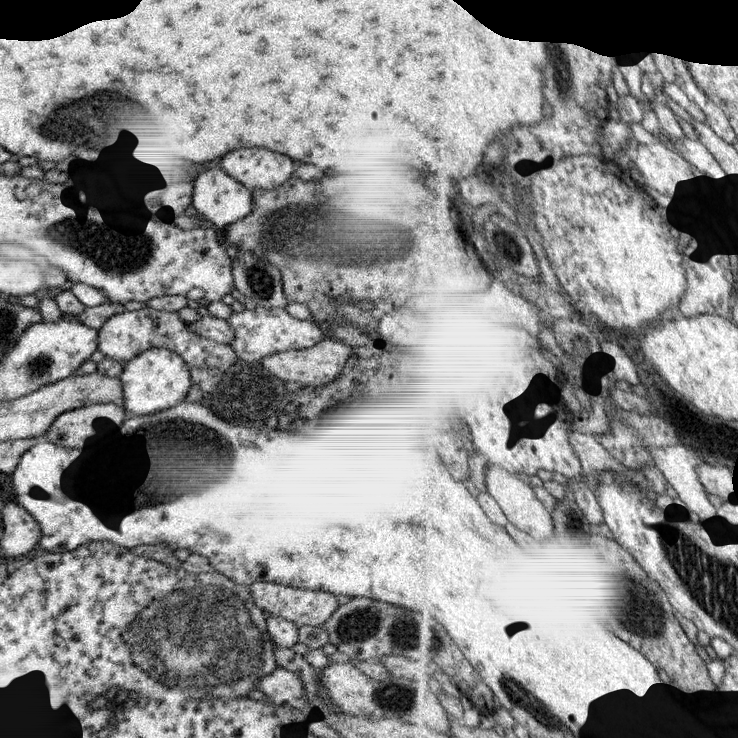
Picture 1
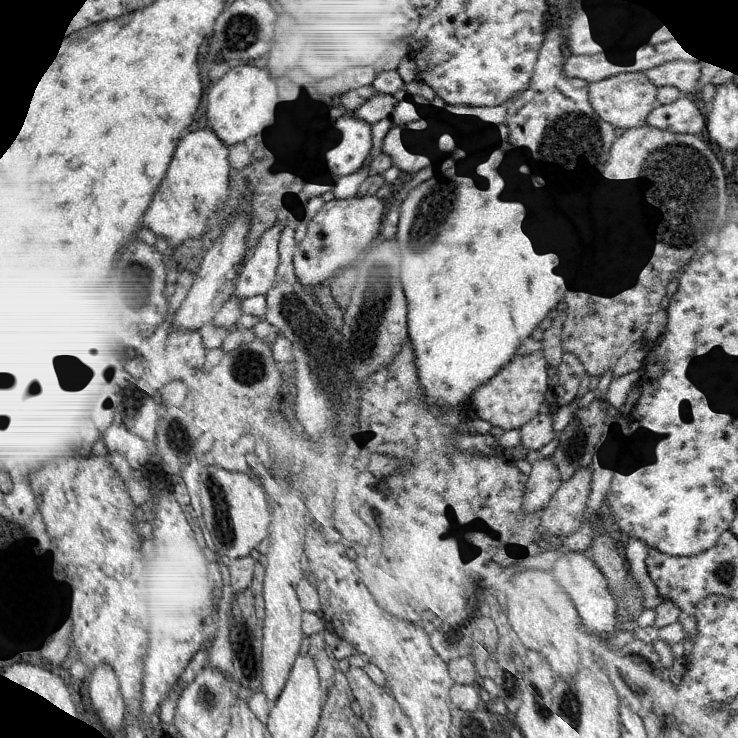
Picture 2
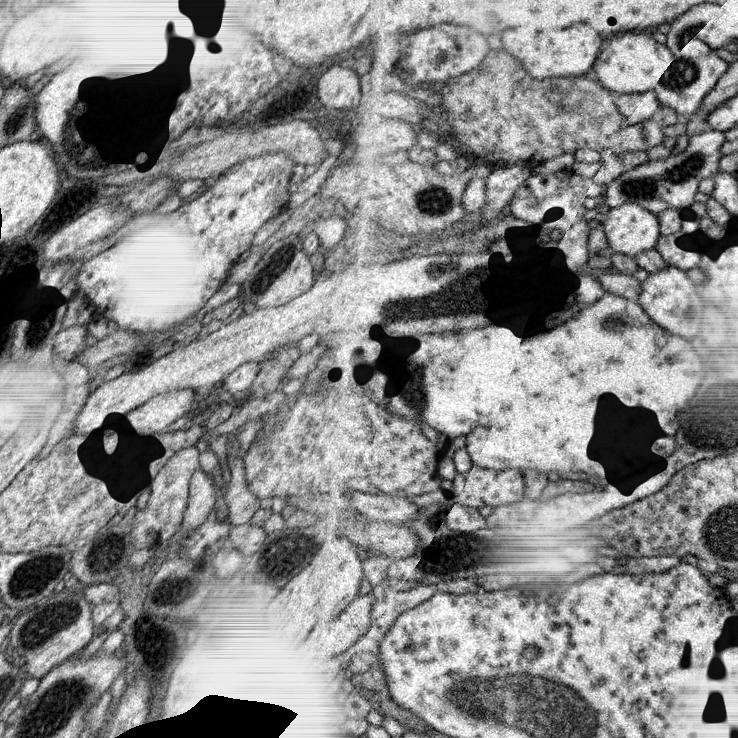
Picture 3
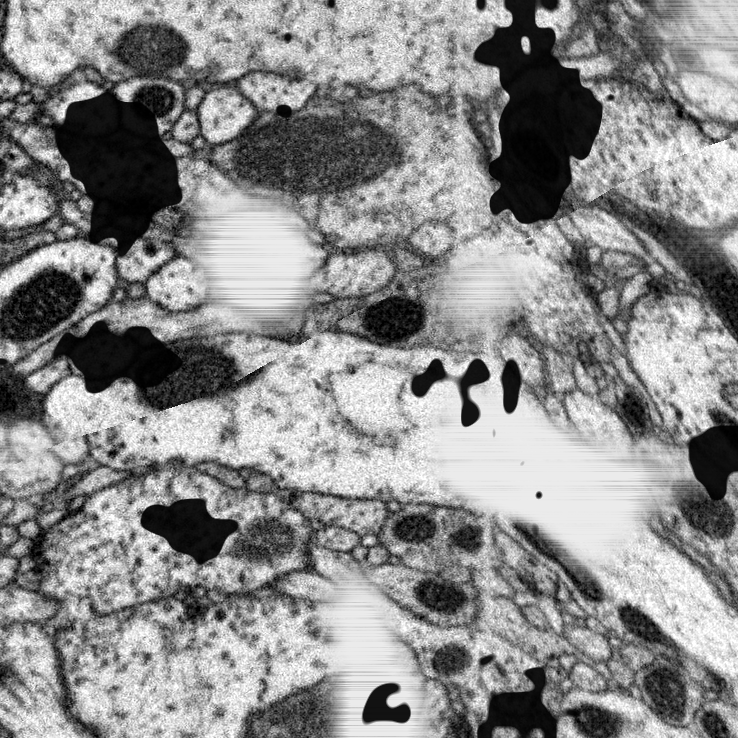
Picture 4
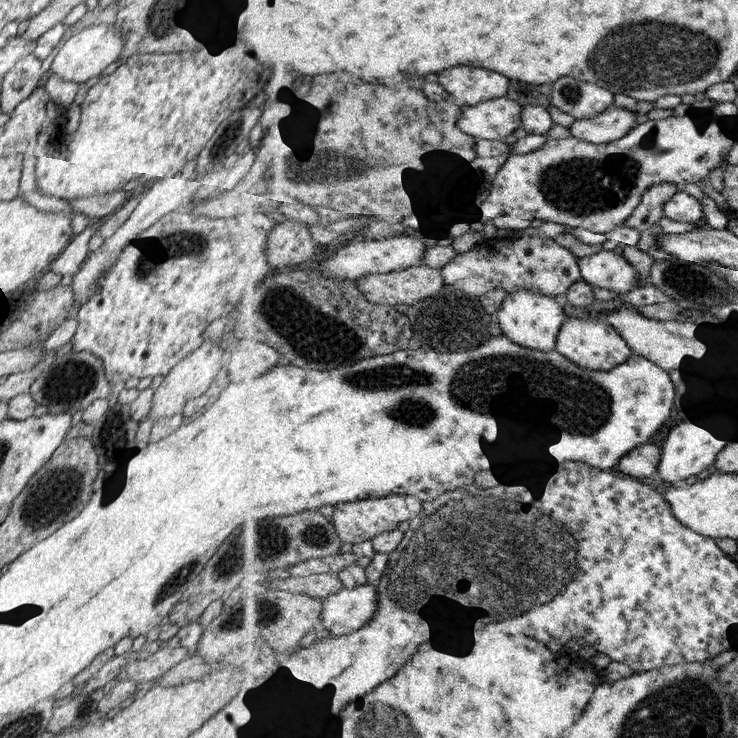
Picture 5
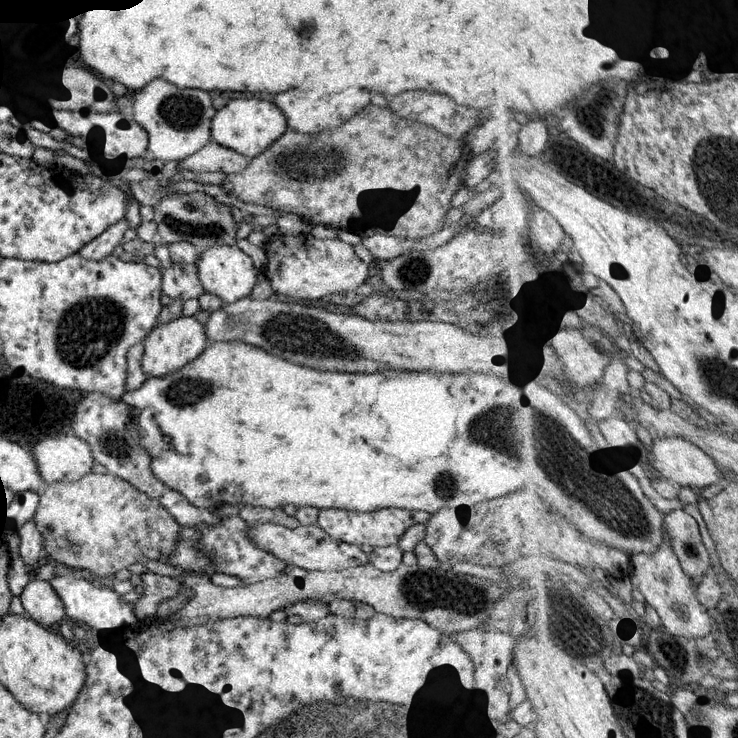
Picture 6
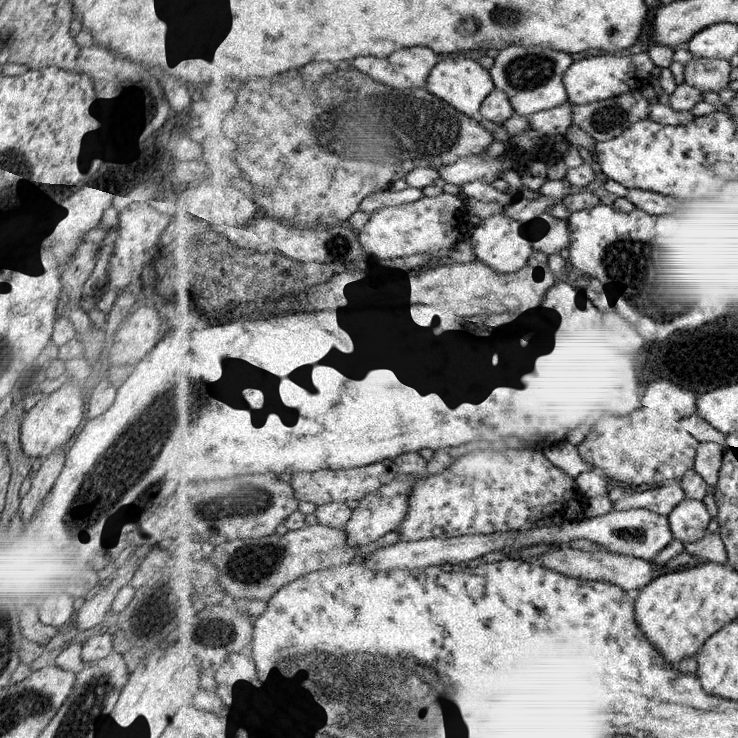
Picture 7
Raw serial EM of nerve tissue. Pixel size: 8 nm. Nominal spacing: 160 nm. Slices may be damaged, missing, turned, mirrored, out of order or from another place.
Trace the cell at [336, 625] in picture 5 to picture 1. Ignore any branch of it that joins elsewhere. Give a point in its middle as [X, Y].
[280, 687]

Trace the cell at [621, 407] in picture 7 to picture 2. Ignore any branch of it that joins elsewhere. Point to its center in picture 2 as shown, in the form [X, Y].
[625, 101]

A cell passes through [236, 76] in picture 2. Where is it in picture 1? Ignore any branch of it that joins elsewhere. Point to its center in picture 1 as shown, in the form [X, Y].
[221, 199]

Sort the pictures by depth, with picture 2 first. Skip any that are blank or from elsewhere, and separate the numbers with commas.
2, 3, 6, 7, 4, 1, 5

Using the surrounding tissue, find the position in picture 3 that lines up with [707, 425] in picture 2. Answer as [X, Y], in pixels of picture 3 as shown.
[546, 659]

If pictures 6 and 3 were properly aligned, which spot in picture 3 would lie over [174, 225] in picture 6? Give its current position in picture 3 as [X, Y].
[683, 199]

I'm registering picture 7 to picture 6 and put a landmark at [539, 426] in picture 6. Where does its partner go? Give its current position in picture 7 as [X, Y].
[169, 394]

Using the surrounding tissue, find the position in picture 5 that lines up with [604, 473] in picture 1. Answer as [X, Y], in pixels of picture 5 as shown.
[76, 373]

